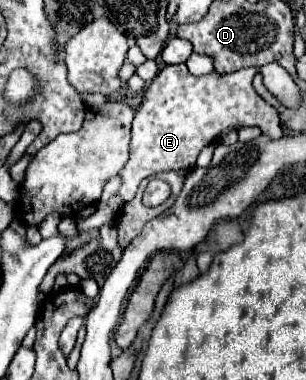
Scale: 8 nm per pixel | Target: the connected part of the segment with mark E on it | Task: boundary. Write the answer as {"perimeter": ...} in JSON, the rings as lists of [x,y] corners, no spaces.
{"perimeter":[[[185,63],[167,65],[159,71],[147,87],[143,103],[133,119],[131,157],[119,173],[123,179],[119,189],[123,201],[131,201],[139,189],[139,183],[159,171],[193,167],[201,149],[213,143],[223,129],[255,125],[265,135],[279,139],[283,135],[279,111],[265,103],[265,99],[251,85],[257,71],[257,67],[247,67],[227,75],[211,73],[195,77],[189,73]]]}

